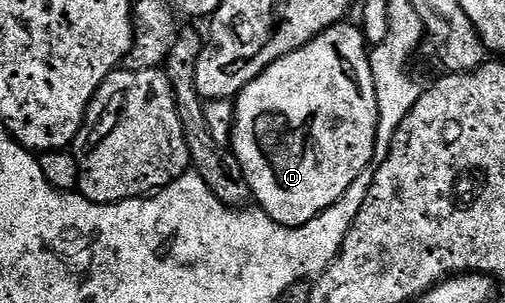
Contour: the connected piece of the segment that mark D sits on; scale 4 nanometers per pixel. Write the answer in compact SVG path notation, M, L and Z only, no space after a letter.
M337 25L326 29L316 39L311 39L306 46L299 47L294 53L274 61L257 79L250 81L241 89L240 94L234 100L236 122L232 125L232 137L230 150L235 155L242 173L252 190L253 200L258 204L259 210L263 212L271 222L281 223L284 227L301 227L317 219L330 205L334 205L343 197L348 189L364 169L368 167L372 155L375 153L376 126L379 124L378 101L375 99L374 77L371 76L371 61L369 59L369 48L364 48L366 36L359 26Z

